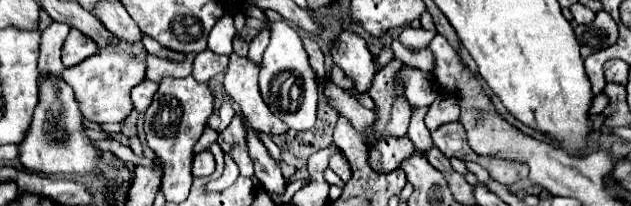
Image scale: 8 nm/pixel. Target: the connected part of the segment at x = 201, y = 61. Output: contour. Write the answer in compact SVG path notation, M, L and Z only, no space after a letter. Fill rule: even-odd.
M206 49L206 51L202 51L202 53L196 55L192 75L194 75L198 81L206 83L206 81L210 81L214 75L224 73L226 67L228 67L228 55L216 55L214 51Z

